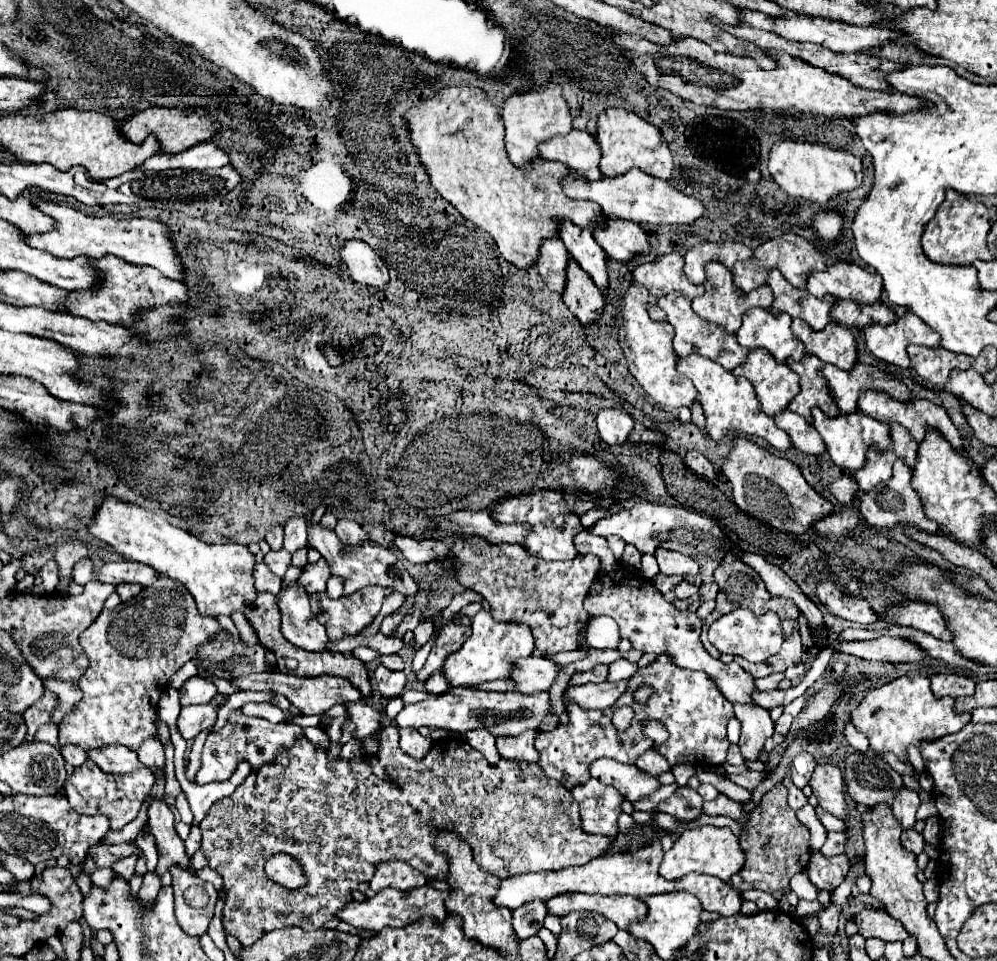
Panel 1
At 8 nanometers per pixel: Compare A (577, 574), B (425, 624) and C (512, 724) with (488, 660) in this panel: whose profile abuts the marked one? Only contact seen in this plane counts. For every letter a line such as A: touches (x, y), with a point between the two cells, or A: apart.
A: touches (517, 622)
B: apart
C: touches (465, 686)

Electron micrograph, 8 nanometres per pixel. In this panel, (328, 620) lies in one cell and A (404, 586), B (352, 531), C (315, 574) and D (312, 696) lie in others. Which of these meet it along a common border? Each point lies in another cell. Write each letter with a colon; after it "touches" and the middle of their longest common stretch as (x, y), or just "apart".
A: touches (370, 585)
B: apart
C: touches (317, 592)
D: apart

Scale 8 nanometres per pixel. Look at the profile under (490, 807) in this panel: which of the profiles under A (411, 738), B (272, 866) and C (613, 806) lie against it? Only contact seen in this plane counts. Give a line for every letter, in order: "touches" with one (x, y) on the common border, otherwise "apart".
A: touches (408, 754)
B: touches (297, 863)
C: touches (580, 819)

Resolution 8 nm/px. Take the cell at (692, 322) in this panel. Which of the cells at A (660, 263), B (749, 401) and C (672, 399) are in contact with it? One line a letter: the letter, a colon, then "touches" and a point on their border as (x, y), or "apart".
A: touches (667, 294)
B: touches (706, 358)
C: touches (672, 338)

